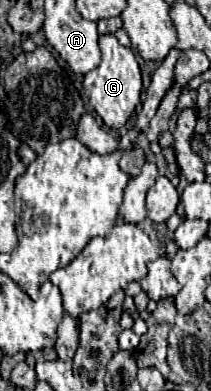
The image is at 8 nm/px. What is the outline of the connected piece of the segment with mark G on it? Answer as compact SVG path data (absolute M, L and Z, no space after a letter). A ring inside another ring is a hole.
M101 35L99 37L99 47L101 47L101 63L93 71L89 71L83 77L83 89L85 95L89 97L89 103L97 111L97 115L103 119L103 123L109 129L119 129L123 127L129 117L135 113L135 107L139 105L141 99L141 71L139 63L129 47L123 47L115 35Z

